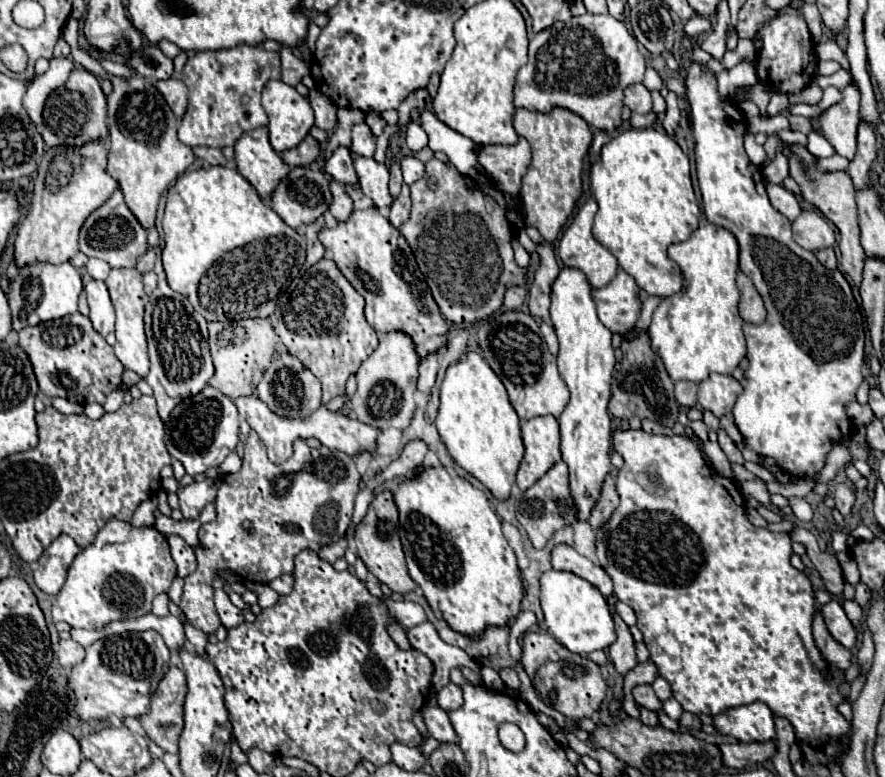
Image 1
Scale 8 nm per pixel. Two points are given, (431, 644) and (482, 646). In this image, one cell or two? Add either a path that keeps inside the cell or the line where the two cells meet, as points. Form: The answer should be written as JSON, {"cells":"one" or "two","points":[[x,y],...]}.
{"cells":"two","points":[[438,632],[444,642],[462,648],[481,665]]}

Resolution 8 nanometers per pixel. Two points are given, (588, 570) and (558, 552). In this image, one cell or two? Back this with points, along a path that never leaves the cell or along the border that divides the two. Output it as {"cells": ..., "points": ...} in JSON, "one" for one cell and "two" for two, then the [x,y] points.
{"cells":"one","points":[[573,558]]}

